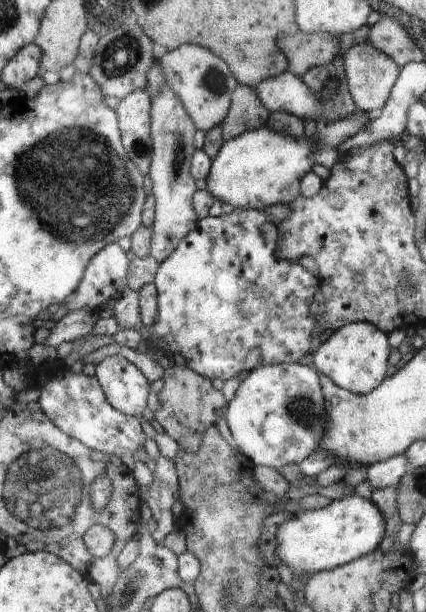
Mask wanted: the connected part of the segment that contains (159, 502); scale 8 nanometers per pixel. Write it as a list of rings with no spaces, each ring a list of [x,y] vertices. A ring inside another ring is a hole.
[[[161,454],[157,460],[154,479],[149,487],[140,487],[146,498],[143,503],[149,504],[154,513],[154,522],[158,525],[153,537],[162,543],[165,537],[175,530],[173,505],[181,500],[181,477],[176,460]],[[149,498],[149,499],[148,499]]]

